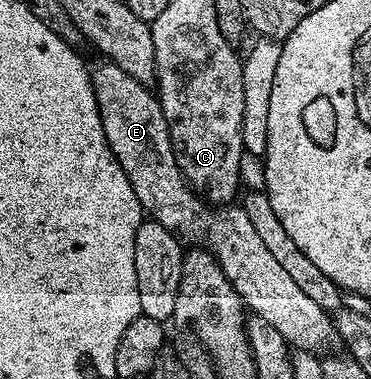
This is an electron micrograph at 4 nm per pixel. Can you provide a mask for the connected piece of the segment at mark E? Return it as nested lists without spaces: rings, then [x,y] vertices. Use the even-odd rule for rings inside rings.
[[[102,64],[92,68],[90,75],[105,139],[121,171],[125,171],[133,187],[132,194],[137,195],[144,214],[150,220],[161,223],[161,227],[188,246],[206,247],[244,306],[254,316],[277,327],[288,346],[312,351],[327,349],[331,344],[334,346],[337,341],[335,324],[328,310],[317,307],[317,303],[313,303],[313,299],[309,299],[309,295],[293,283],[293,279],[281,268],[281,263],[269,255],[265,242],[257,236],[253,223],[249,223],[249,215],[245,215],[242,204],[212,207],[184,181],[171,147],[169,127],[158,96],[148,86],[133,79],[133,75],[125,75],[121,67]]]

